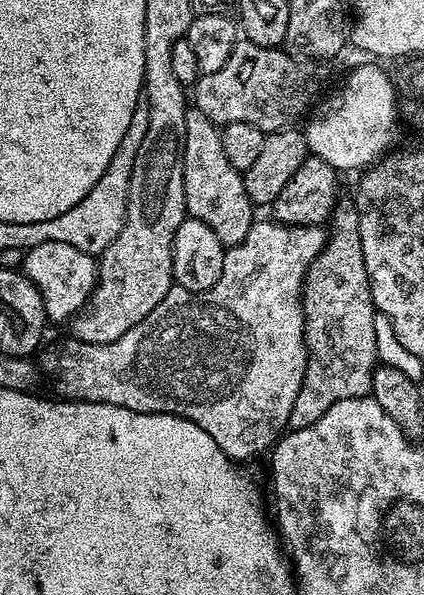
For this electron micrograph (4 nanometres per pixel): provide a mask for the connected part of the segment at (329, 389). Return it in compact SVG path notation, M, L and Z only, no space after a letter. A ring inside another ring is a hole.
M342 196L334 203L326 246L310 265L306 282L302 286L302 311L306 317L306 371L296 396L296 404L292 404L290 430L303 430L316 424L316 420L320 420L320 416L324 416L332 404L340 404L340 400L367 397L372 388L374 370L380 364L376 348L376 311L368 272L364 268L364 252L360 248L360 220L353 197Z

